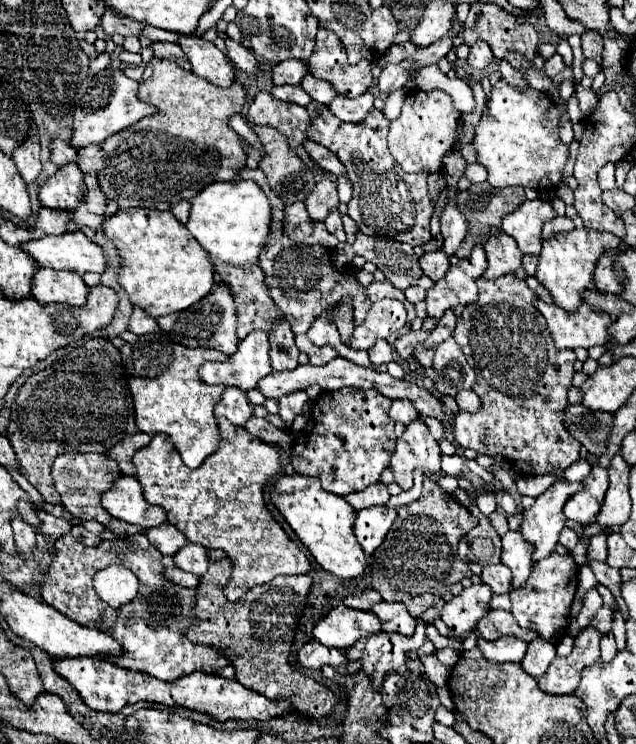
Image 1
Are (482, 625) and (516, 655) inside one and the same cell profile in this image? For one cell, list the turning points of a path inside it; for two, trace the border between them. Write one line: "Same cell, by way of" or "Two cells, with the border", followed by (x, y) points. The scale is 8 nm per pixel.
Two cells, with the border (480, 637), (483, 637), (485, 640), (493, 641), (501, 639), (501, 636), (514, 636), (514, 639), (521, 639), (528, 643)

